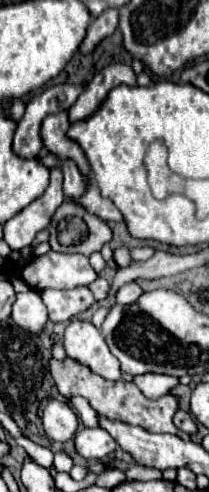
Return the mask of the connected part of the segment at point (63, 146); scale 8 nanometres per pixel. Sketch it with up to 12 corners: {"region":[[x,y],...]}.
{"region":[[66,113],[48,115],[42,125],[44,147],[74,159],[84,173],[88,163],[84,151],[66,131]]}

